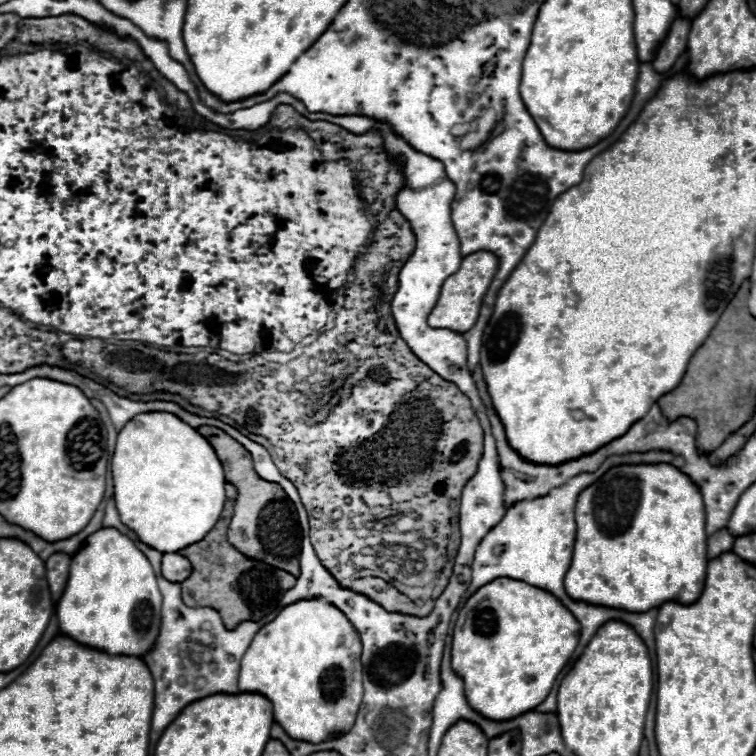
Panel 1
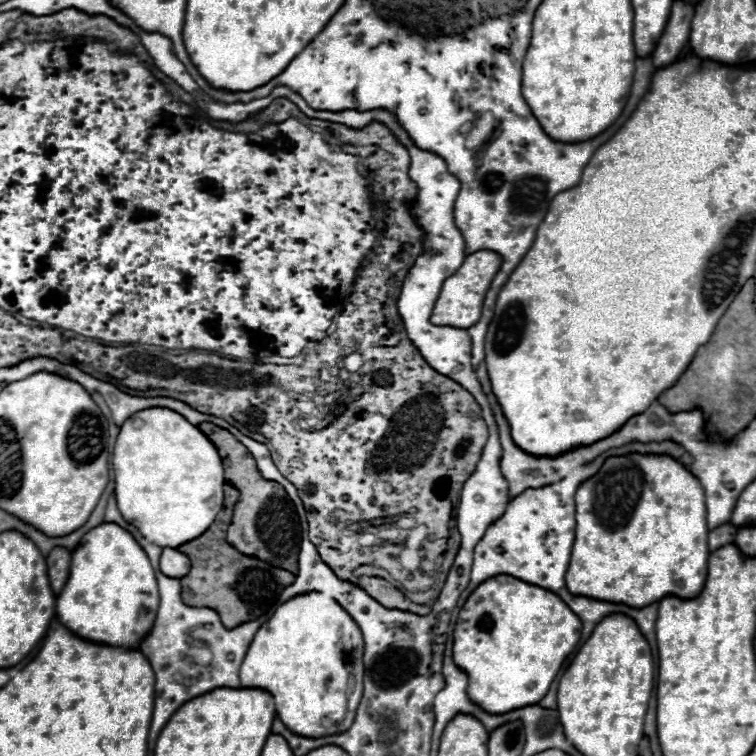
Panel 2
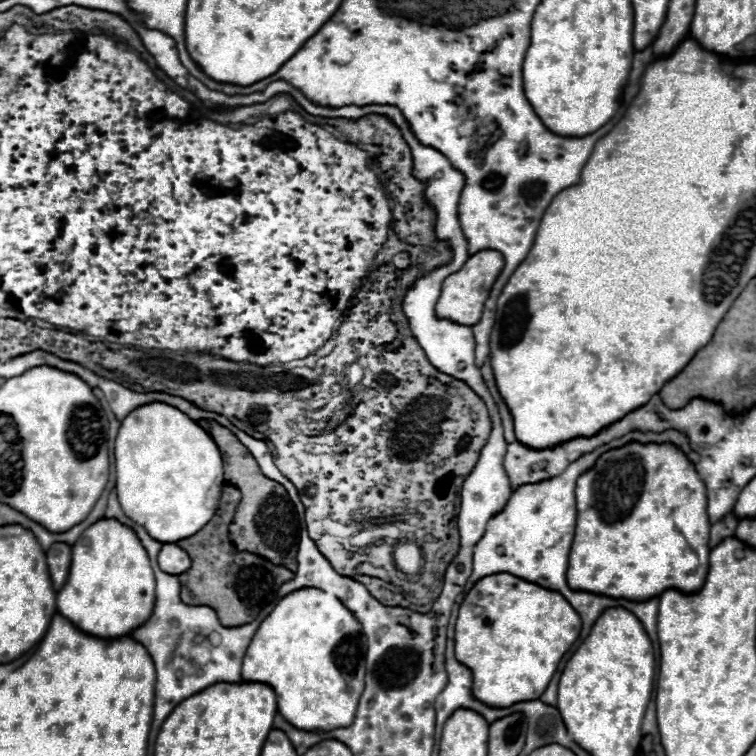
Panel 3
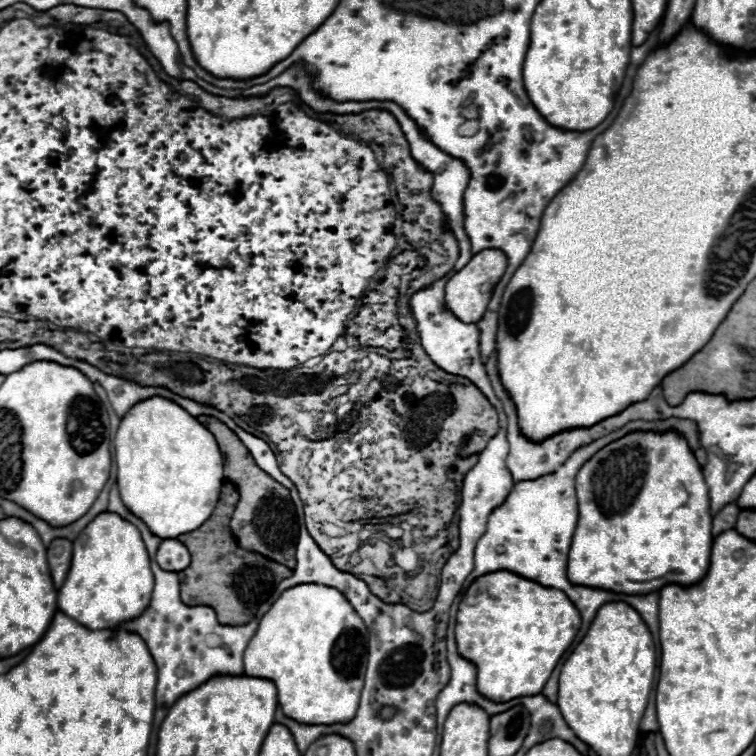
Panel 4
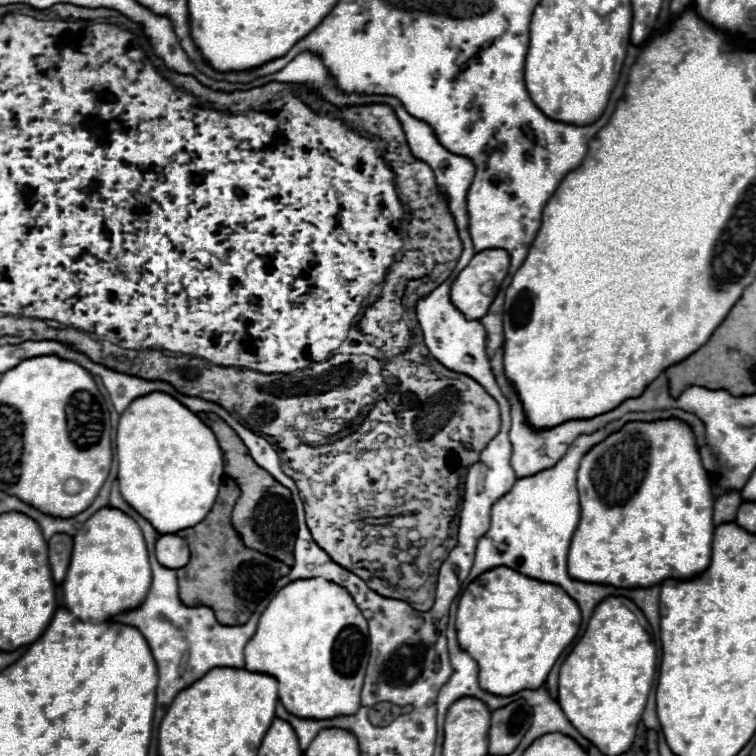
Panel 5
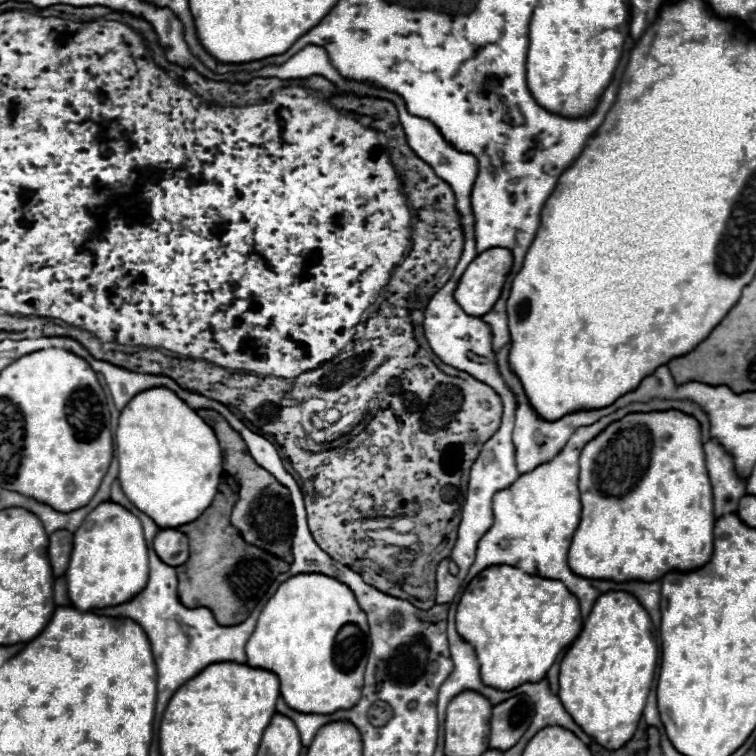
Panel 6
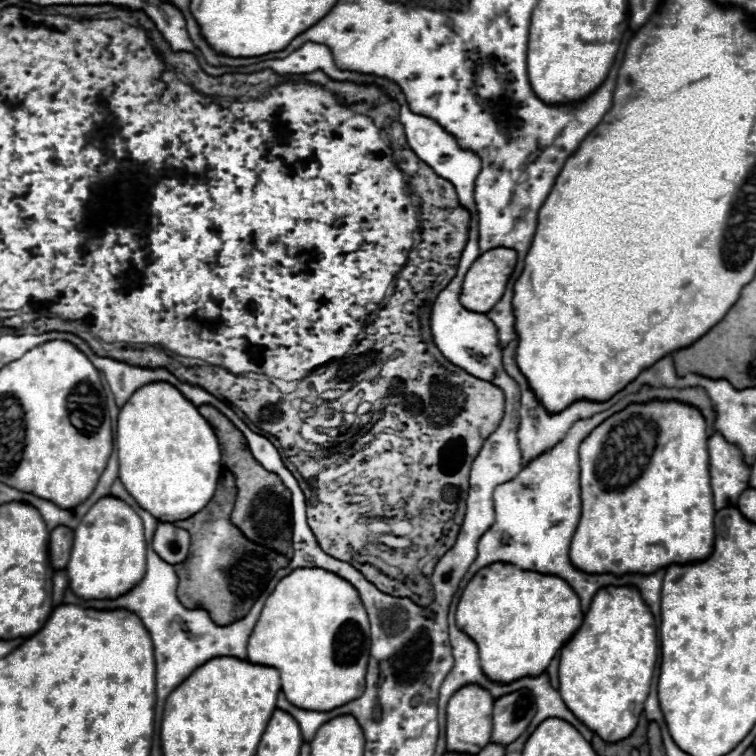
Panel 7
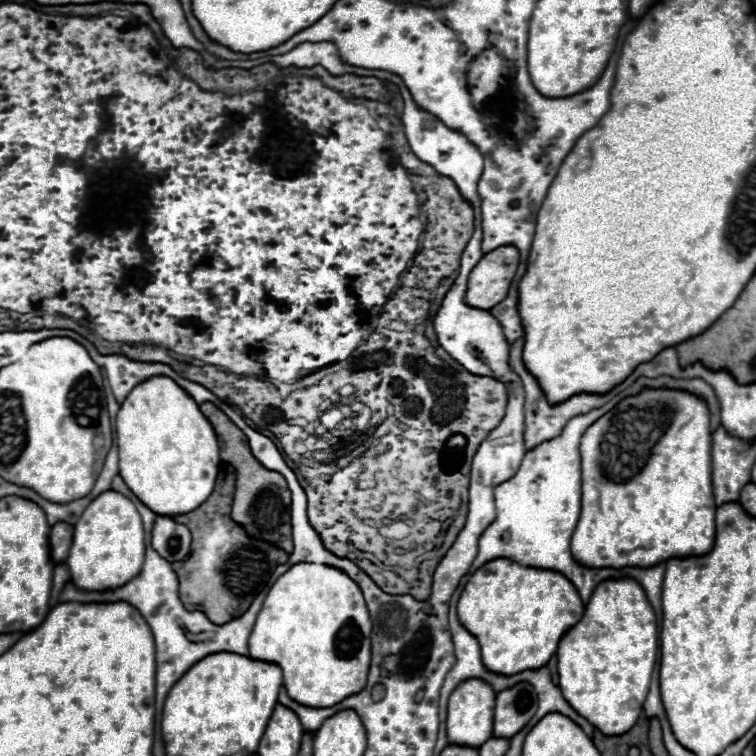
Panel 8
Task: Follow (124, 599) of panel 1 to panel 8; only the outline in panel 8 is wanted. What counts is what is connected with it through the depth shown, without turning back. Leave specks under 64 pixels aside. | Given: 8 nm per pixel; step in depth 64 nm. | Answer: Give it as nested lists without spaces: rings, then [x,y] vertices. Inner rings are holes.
[[[116,490],[102,492],[96,500],[92,500],[92,504],[88,504],[80,520],[74,524],[72,548],[66,560],[72,582],[78,588],[116,588],[116,584],[124,584],[124,580],[136,576],[142,562],[144,528],[136,506]]]

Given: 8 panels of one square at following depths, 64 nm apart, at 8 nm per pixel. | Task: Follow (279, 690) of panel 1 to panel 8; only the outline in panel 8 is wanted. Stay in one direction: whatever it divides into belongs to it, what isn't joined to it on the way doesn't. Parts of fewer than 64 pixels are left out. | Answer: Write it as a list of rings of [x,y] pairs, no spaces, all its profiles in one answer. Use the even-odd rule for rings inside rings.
[[[300,562],[278,576],[274,586],[270,588],[256,616],[248,648],[250,658],[274,662],[282,668],[282,680],[292,700],[312,708],[328,708],[332,704],[338,704],[346,696],[360,692],[366,686],[372,654],[370,634],[372,620],[358,584],[346,572],[334,566]]]

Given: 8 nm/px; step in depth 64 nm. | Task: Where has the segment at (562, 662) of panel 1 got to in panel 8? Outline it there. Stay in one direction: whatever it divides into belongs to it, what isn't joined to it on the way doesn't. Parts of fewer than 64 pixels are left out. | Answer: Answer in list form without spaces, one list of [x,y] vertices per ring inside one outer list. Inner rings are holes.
[[[496,558],[480,566],[458,600],[460,624],[480,640],[482,660],[494,672],[540,668],[554,656],[562,634],[580,622],[582,614],[584,602],[564,574],[522,566],[512,558]]]

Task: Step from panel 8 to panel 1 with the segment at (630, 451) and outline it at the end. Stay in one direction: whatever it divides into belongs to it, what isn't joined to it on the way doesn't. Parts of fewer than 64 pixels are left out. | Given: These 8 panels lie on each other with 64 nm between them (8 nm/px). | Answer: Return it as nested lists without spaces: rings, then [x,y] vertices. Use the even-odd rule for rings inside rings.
[[[622,464],[606,470],[606,474],[600,476],[588,488],[584,488],[584,492],[580,492],[576,500],[576,542],[574,542],[572,564],[568,568],[568,576],[564,578],[564,588],[568,588],[570,596],[580,596],[580,600],[592,600],[592,604],[616,604],[616,608],[628,608],[630,612],[632,610],[646,612],[650,608],[658,608],[668,600],[678,604],[692,604],[702,594],[704,578],[706,578],[706,562],[708,562],[706,512],[704,512],[704,500],[698,492],[698,486],[672,464]]]

